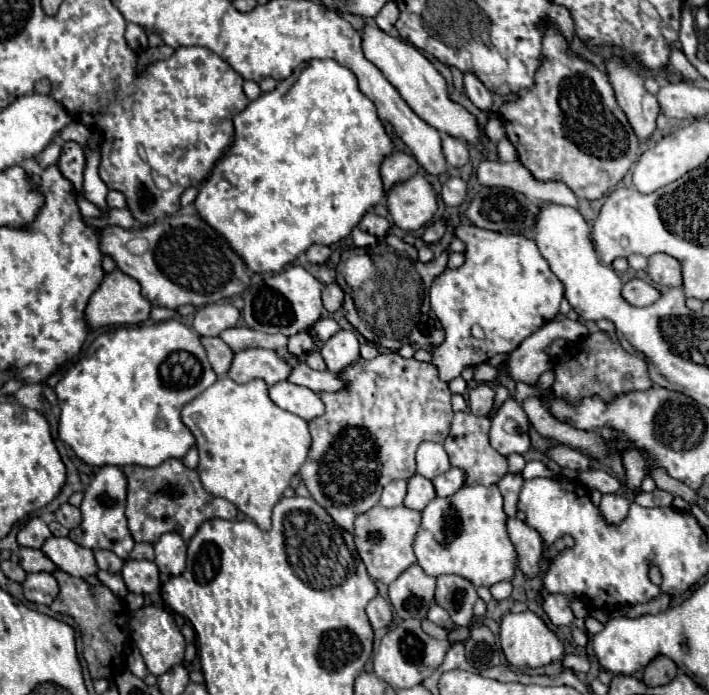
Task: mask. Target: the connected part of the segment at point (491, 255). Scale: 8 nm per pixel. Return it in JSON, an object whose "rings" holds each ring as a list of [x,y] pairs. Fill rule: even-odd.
{"rings":[[[461,224],[453,230],[453,236],[465,242],[465,262],[455,270],[445,270],[431,286],[431,310],[437,314],[443,326],[447,326],[447,338],[443,344],[431,350],[431,364],[439,370],[443,382],[451,382],[461,376],[463,370],[475,368],[481,362],[487,362],[491,356],[513,352],[527,336],[535,334],[543,324],[553,320],[559,312],[565,288],[561,280],[547,270],[547,260],[539,254],[537,244],[523,234],[499,234],[481,230],[471,224]],[[473,324],[479,324],[485,330],[487,340],[475,340],[471,334]]]}

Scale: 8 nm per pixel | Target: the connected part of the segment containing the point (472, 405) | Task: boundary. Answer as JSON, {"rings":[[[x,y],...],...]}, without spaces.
{"rings":[[[479,384],[473,390],[469,390],[469,410],[475,416],[487,416],[493,406],[495,392],[487,384]]]}

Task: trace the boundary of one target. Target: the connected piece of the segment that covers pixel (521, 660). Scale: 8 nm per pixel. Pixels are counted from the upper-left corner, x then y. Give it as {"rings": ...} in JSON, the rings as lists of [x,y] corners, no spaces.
{"rings":[[[525,610],[521,614],[505,614],[501,618],[501,648],[509,664],[515,664],[519,668],[537,668],[537,666],[547,666],[551,662],[559,662],[563,658],[563,644],[559,638],[545,626],[545,622]]]}

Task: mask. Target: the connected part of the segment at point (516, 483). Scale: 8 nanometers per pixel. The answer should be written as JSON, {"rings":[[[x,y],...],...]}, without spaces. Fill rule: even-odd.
{"rings":[[[505,474],[497,482],[497,488],[503,496],[503,508],[505,508],[507,516],[511,516],[511,518],[515,518],[515,512],[517,512],[517,498],[519,498],[521,486],[523,486],[521,474]]]}

